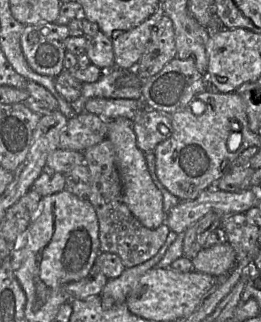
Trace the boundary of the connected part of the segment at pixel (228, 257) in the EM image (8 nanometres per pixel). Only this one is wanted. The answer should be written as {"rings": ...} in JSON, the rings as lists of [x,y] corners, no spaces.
{"rings":[[[229,242],[201,249],[191,259],[193,270],[209,274],[213,277],[223,277],[236,264],[236,253]]]}

